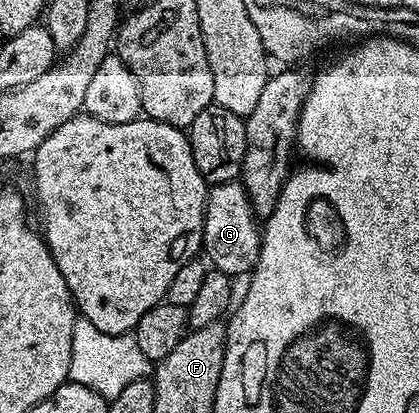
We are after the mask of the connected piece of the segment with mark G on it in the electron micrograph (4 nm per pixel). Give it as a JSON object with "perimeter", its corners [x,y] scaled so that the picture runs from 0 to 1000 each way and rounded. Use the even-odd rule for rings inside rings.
{"perimeter":[[[578,441],[508,446],[492,467],[492,513],[482,557],[482,608],[499,644],[551,671],[594,666],[616,637],[623,600],[621,540]]]}

